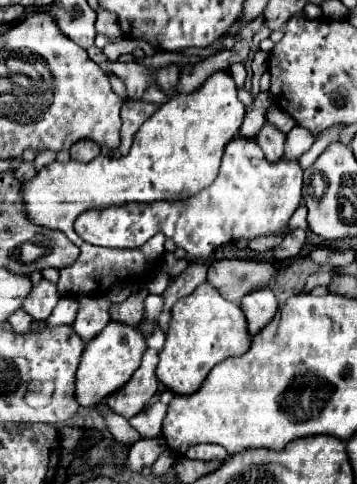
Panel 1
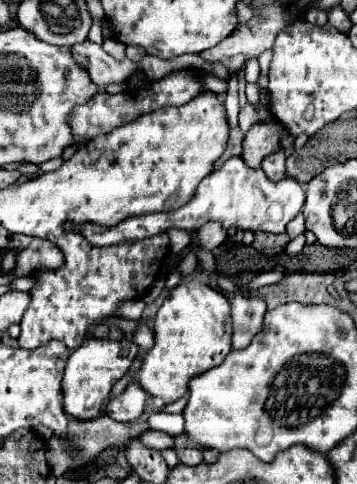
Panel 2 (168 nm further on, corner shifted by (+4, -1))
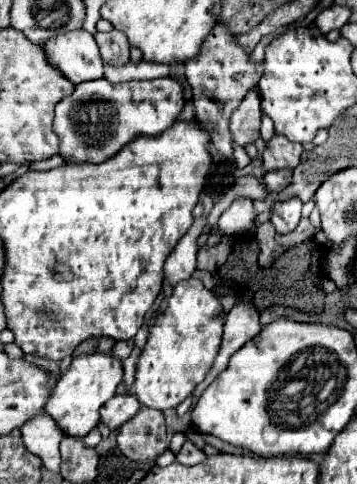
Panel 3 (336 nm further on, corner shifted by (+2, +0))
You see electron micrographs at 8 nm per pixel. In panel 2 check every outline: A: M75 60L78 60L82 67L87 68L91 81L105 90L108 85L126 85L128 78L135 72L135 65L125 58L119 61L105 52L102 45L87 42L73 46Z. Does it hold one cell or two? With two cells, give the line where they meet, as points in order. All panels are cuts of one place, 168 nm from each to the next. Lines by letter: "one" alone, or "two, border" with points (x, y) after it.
A: one

